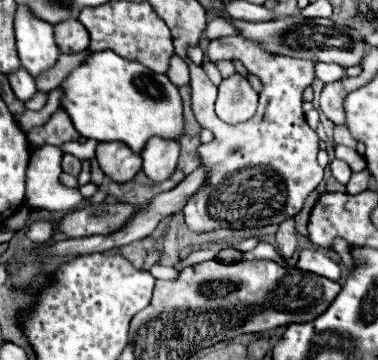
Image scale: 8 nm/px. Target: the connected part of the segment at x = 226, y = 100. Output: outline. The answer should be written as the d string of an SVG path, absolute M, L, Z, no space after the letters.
M234 73L222 79L216 99L216 115L224 123L244 123L258 109L258 93L252 89L246 75Z

